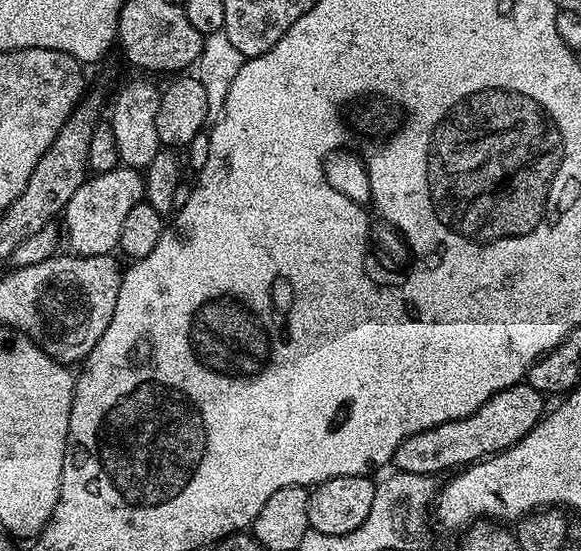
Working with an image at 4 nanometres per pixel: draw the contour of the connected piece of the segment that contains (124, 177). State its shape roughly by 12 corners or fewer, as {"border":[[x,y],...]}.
{"border":[[117,167],[74,191],[62,214],[77,257],[117,252],[144,175]]}

